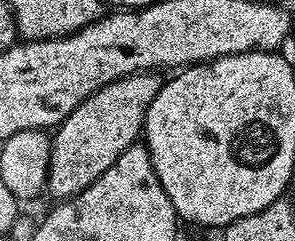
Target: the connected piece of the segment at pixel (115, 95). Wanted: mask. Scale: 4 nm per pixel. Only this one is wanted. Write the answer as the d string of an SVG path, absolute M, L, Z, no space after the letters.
M151 71L111 81L91 93L91 97L84 99L55 128L51 135L47 182L48 194L53 194L54 200L64 201L83 193L83 189L119 161L119 153L142 138L147 109L151 101L155 101L155 93L159 93L162 82L162 76Z

